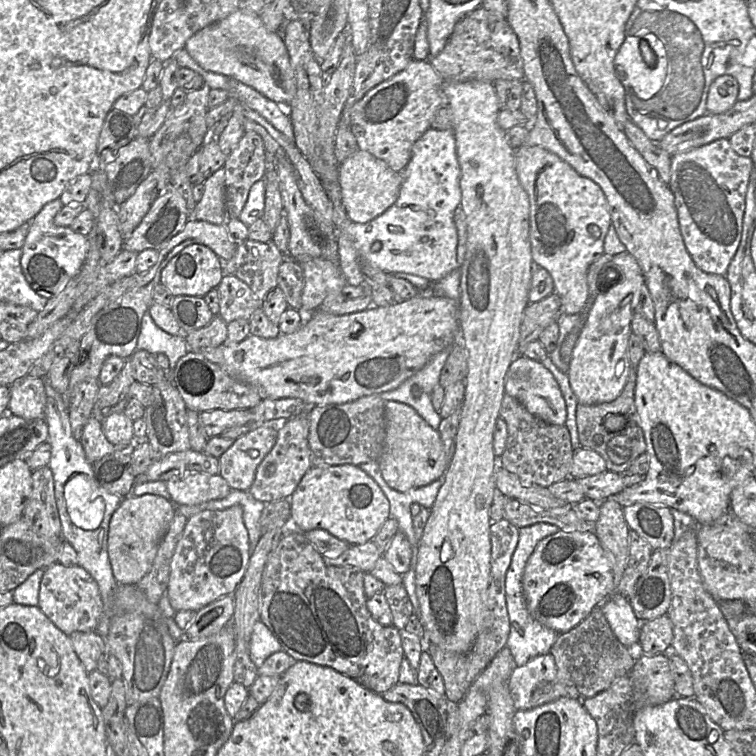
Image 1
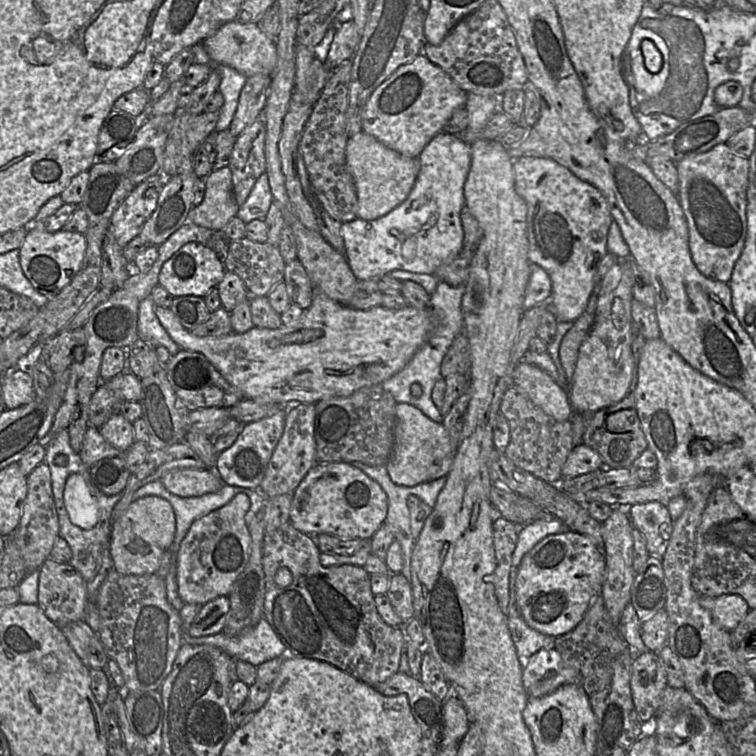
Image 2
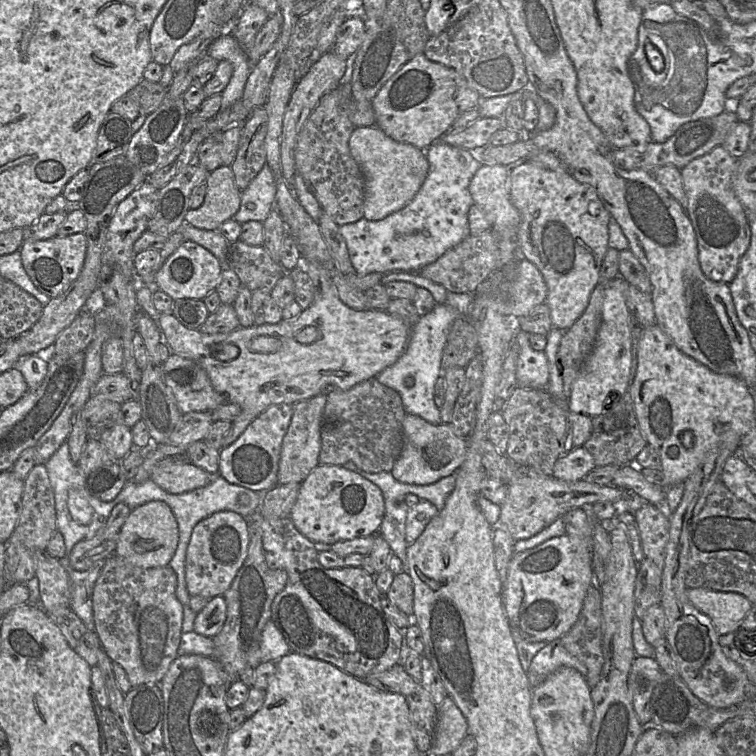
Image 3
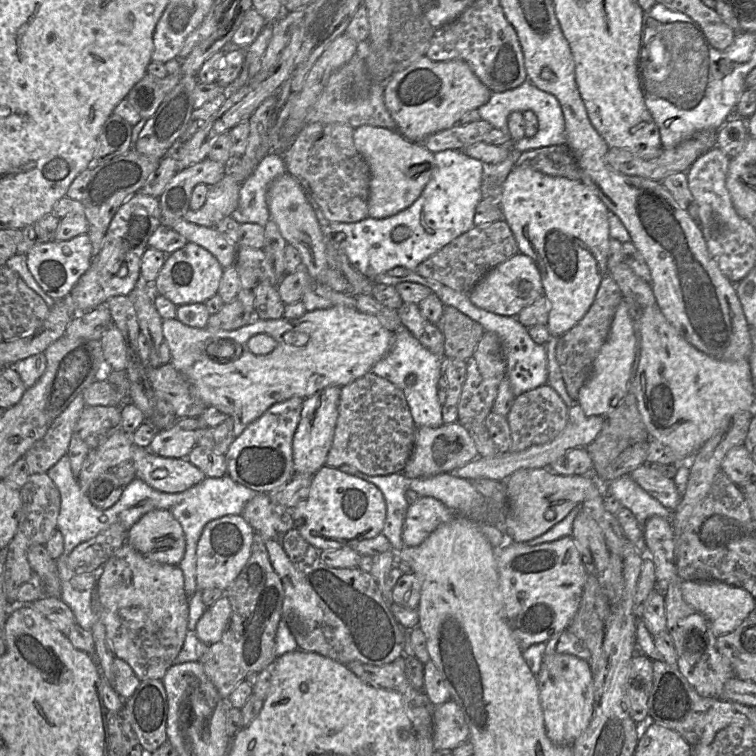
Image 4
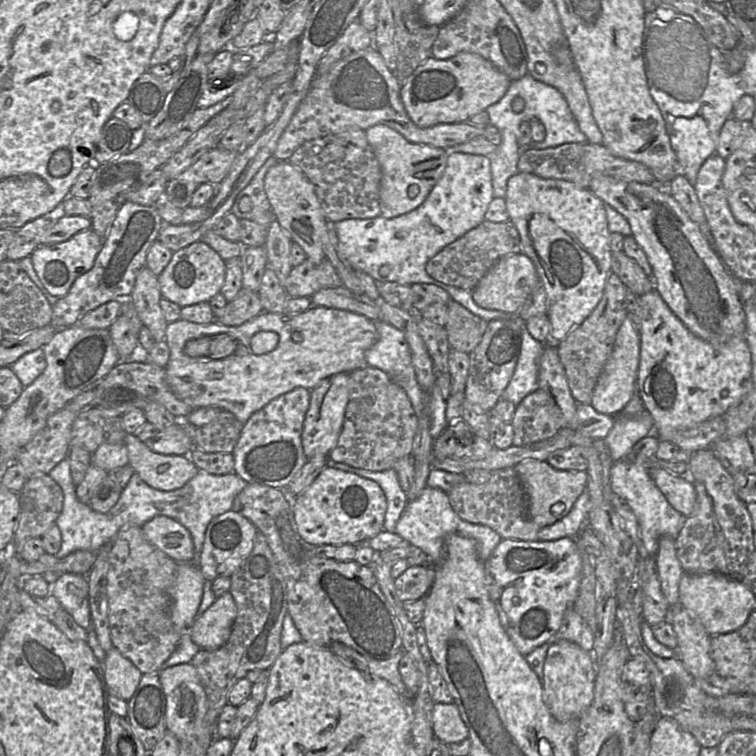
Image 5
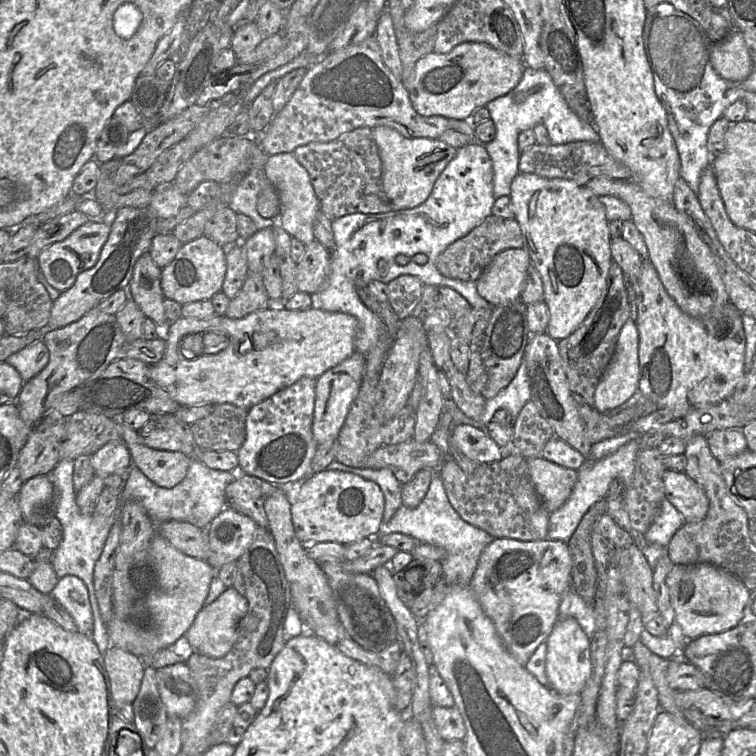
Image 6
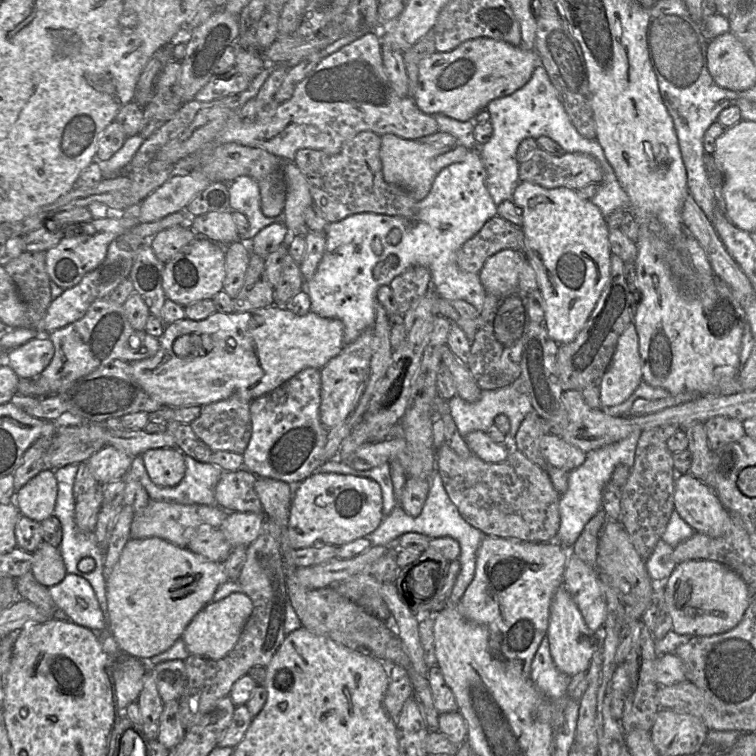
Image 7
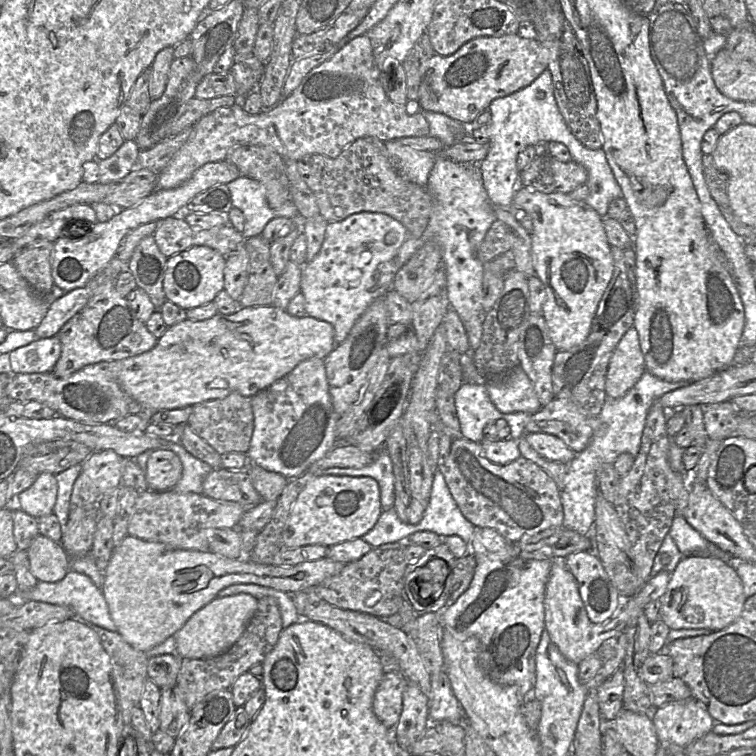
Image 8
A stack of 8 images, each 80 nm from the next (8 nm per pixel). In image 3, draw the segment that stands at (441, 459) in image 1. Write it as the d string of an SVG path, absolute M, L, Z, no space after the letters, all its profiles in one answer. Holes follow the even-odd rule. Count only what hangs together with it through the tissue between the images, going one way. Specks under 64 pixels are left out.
M406 414L403 423L404 444L390 473L402 483L414 485L432 484L454 474L465 460L467 438L458 436L448 424L431 424L421 417Z

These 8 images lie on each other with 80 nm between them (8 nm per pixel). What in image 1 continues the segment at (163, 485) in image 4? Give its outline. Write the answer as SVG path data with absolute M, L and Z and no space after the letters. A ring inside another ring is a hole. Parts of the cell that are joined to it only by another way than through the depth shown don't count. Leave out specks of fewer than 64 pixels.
M189 472L166 481L171 501L177 505L196 505L214 499L222 499L231 487L220 474Z

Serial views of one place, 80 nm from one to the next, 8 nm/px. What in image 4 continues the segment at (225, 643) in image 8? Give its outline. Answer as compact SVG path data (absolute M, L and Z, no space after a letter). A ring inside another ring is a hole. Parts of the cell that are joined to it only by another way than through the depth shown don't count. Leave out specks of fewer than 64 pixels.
M226 595L219 598L208 607L199 619L195 633L197 637L208 645L215 644L222 639L231 618L231 604Z

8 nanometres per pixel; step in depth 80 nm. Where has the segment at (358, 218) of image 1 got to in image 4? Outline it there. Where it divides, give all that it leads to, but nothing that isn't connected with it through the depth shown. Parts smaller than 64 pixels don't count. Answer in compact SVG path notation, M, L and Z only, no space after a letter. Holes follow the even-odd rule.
M363 125L354 130L354 145L370 170L368 217L388 218L410 207L429 182L434 153L404 138L397 130Z

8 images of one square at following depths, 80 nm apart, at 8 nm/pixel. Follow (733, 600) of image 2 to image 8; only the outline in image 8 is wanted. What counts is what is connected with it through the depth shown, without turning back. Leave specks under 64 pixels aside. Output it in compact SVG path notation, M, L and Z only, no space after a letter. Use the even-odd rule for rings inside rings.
M708 555L684 556L672 573L666 593L660 598L659 617L670 629L720 631L740 616L746 596L736 571Z

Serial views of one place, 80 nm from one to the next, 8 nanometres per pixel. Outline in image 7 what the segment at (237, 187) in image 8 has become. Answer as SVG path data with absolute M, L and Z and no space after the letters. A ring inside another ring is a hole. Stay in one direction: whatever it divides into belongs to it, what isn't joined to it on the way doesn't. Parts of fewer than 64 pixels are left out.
M240 176L228 184L230 193L230 210L243 213L249 222L248 231L241 240L249 243L264 227L272 223L284 223L285 214L267 217L261 211L260 188L250 176Z

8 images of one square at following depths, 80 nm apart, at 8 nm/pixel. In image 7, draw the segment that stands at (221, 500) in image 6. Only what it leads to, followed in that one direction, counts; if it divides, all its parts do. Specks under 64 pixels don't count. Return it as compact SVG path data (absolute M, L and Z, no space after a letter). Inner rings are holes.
M184 454L186 473L181 482L174 487L160 487L150 479L141 455L132 458L128 474L132 474L145 488L151 500L173 502L183 505L215 505L215 488L223 471L212 463L202 463Z

